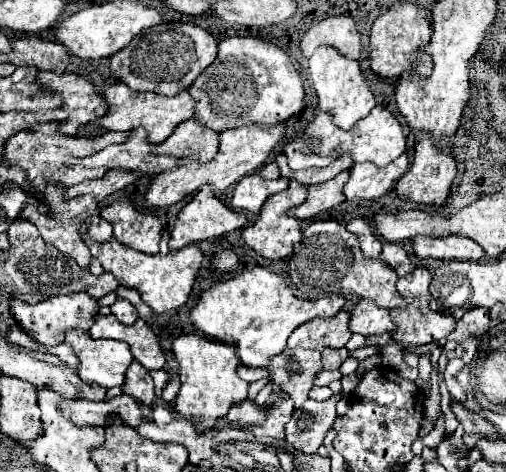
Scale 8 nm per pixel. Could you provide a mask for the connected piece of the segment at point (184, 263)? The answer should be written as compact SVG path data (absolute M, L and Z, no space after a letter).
M86 237L86 245L92 257L96 257L102 263L104 271L112 273L122 287L136 289L142 301L150 305L154 313L166 313L166 311L178 309L188 301L192 285L202 269L202 259L204 259L204 253L198 245L186 245L184 249L168 255L160 255L160 253L144 255L140 251L132 251L126 245L120 245L116 239L110 243L96 243Z

